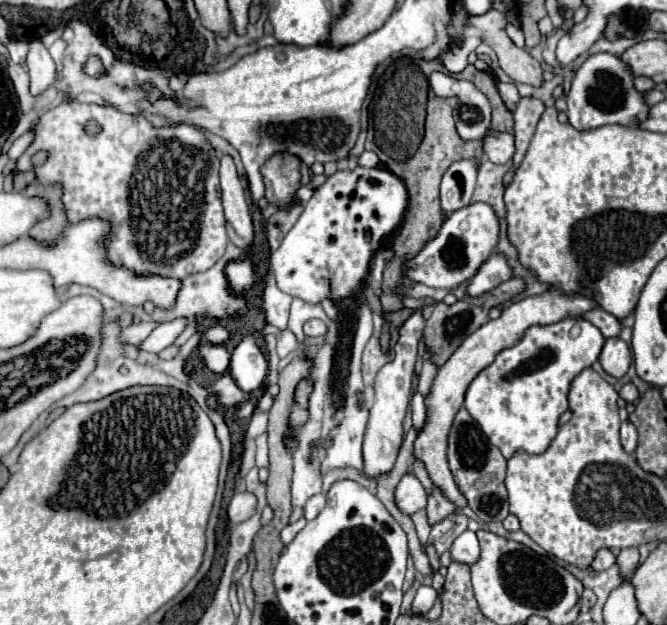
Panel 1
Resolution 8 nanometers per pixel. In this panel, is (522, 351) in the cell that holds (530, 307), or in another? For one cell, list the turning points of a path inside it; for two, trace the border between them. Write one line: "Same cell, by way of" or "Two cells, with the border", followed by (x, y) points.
Two cells, with the border (474, 377), (483, 368), (488, 367), (502, 349), (515, 345), (522, 338), (523, 332), (528, 327), (532, 325), (551, 325), (568, 317), (579, 317)

